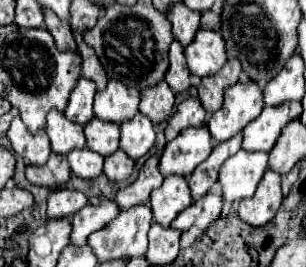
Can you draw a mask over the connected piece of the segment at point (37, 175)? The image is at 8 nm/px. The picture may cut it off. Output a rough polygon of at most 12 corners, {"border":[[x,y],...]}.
{"border":[[64,155],[44,167],[26,167],[26,179],[40,187],[62,187],[70,179]]}

